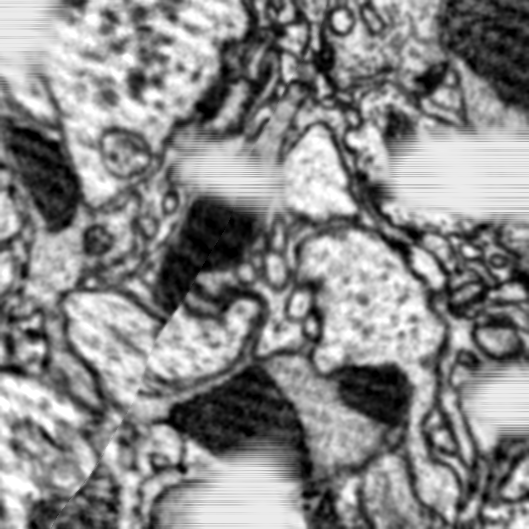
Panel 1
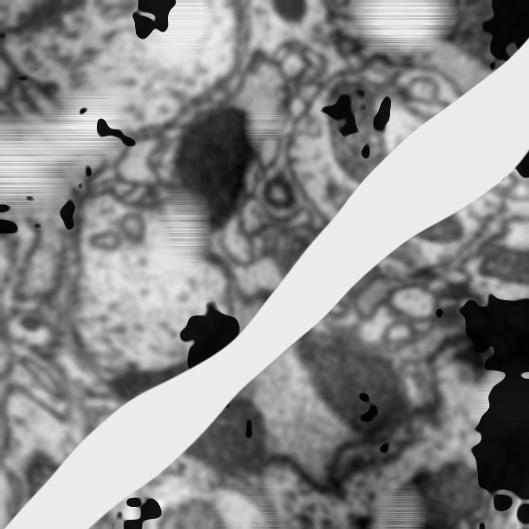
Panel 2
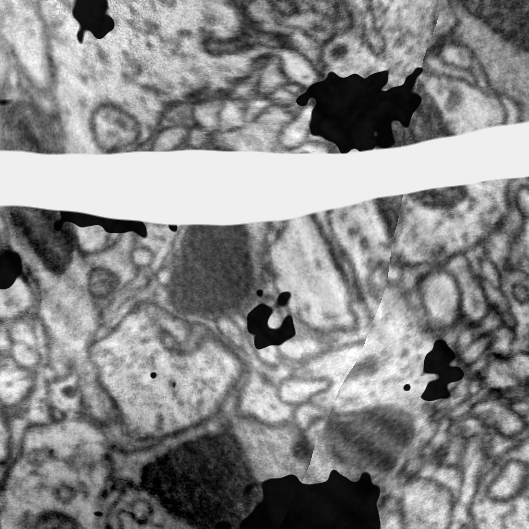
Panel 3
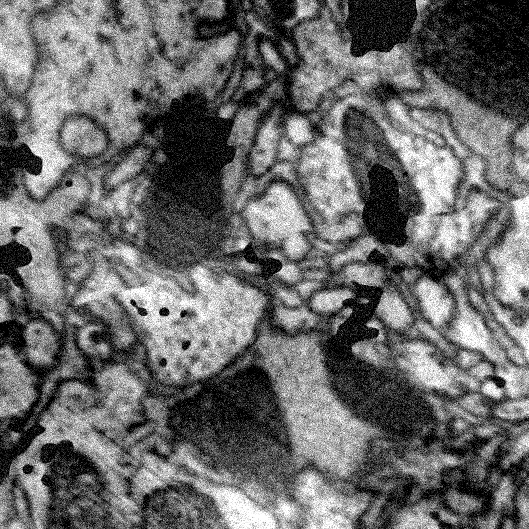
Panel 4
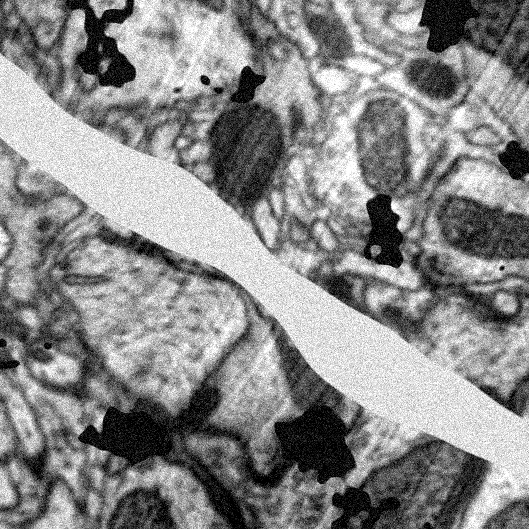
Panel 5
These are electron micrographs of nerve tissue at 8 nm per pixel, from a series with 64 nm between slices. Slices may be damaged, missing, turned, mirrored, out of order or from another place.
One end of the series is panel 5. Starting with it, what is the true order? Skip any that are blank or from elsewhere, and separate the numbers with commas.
5, 2, 4, 3, 1

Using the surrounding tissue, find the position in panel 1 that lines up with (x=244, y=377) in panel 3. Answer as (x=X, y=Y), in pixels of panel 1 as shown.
(x=261, y=314)

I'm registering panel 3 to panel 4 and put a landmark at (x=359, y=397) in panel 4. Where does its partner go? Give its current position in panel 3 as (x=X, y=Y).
(x=343, y=436)

